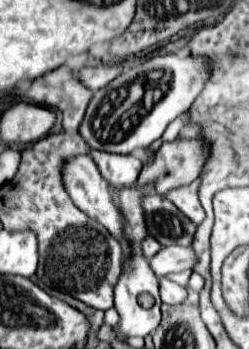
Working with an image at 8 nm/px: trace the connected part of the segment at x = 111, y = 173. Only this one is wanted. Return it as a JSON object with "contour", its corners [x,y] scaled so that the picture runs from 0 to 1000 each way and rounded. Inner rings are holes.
{"contour":[[[369,433],[369,456],[386,461],[410,507],[458,542],[530,536],[570,484],[570,456],[546,444],[458,444],[418,433]]]}

